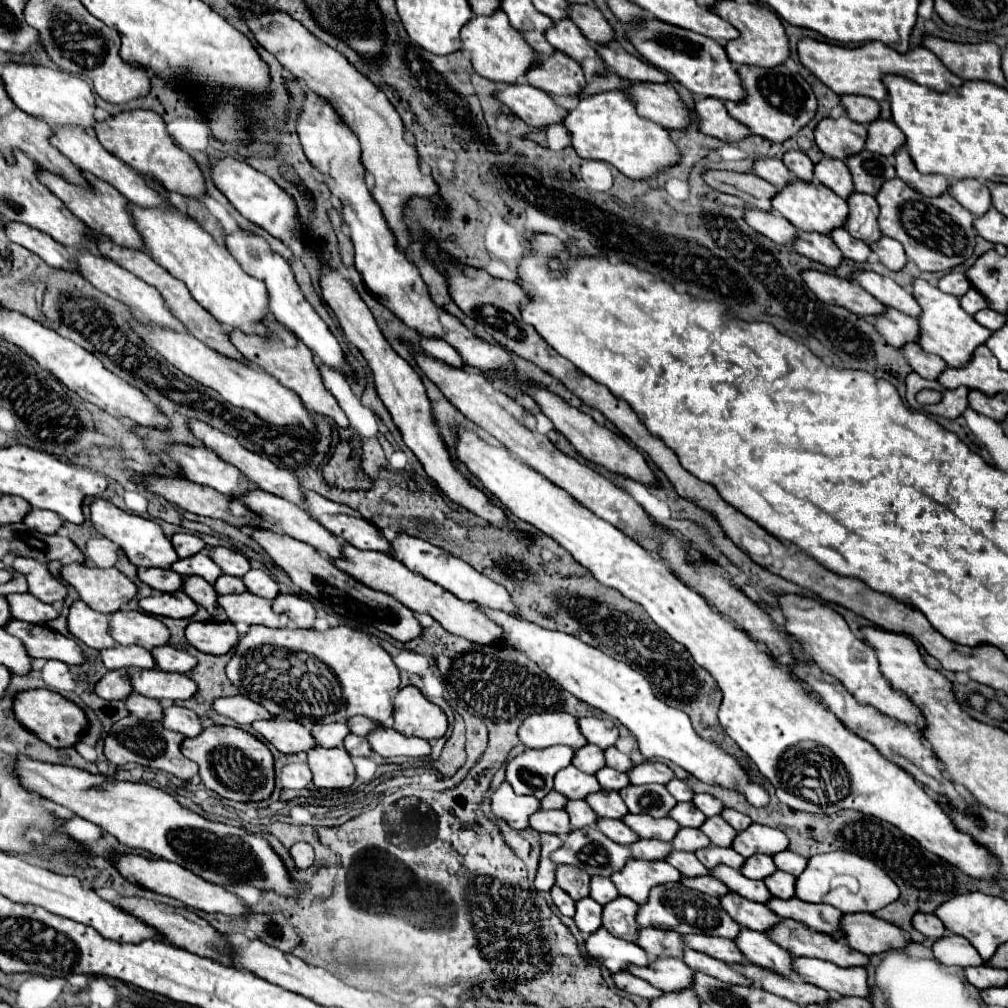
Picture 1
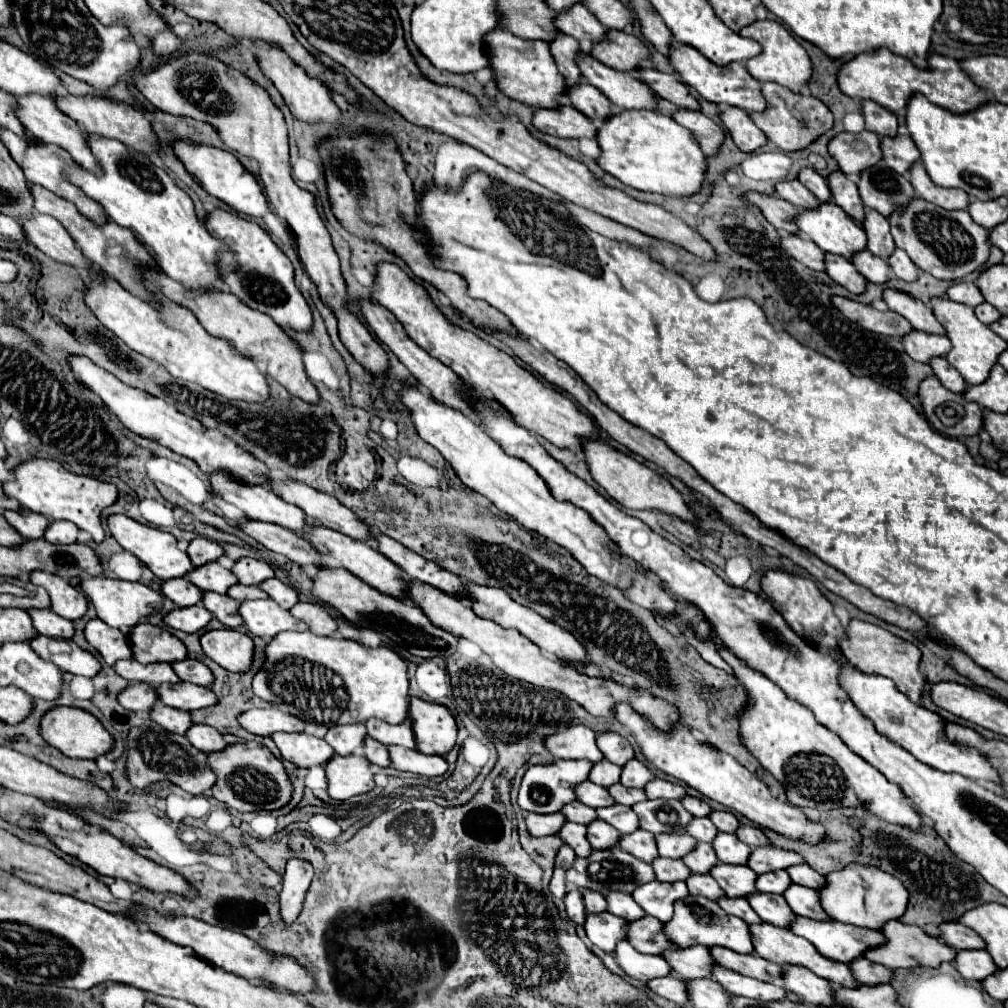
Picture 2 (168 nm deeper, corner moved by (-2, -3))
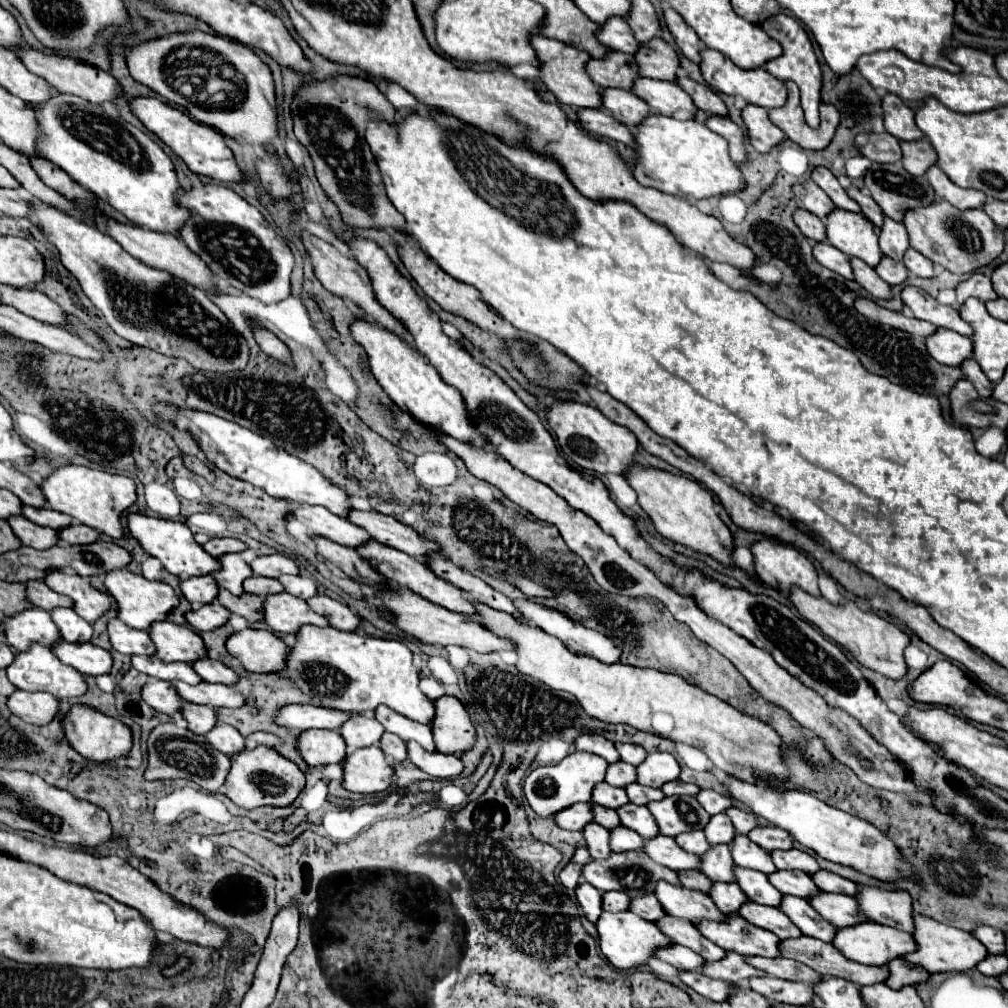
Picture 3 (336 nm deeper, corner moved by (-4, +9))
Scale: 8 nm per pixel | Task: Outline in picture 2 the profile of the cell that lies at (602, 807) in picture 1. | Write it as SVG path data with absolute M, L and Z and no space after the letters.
M613 804L607 808L597 808L597 816L601 820L609 822L611 826L615 826L621 834L629 834L639 828L639 818L637 818L637 814L633 814L633 810L629 806Z

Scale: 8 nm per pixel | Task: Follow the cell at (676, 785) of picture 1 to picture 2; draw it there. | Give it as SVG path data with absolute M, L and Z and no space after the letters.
M695 796L681 798L681 804L683 804L685 810L691 812L693 816L709 816L709 812L711 812L709 804L705 804L703 800L699 800L699 798L695 798Z

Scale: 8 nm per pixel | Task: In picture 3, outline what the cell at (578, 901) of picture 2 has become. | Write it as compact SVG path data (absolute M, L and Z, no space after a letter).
M589 882L579 884L575 894L577 894L577 900L579 900L583 912L585 912L585 918L595 924L603 912L603 908L601 908L603 906L603 894L599 890L595 890L595 886L591 886Z

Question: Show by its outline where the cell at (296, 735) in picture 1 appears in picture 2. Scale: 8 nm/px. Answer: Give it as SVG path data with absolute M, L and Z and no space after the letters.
M277 732L277 734L271 734L271 738L281 750L281 756L301 768L309 768L315 764L323 766L335 754L325 740L305 732L303 734Z

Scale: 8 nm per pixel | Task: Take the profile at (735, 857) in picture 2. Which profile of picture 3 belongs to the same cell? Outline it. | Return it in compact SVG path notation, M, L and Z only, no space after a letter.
M743 834L735 836L735 840L731 844L731 854L733 854L733 860L737 866L759 870L763 874L773 874L777 870L775 864L771 862L771 854L759 846L755 846L755 842L751 842Z

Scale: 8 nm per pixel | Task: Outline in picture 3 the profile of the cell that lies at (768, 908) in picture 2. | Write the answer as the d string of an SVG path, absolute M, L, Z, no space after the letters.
M783 896L781 910L799 926L799 930L805 936L813 936L823 942L833 942L837 926L831 926L831 922L823 920L815 910L811 910L811 904L807 900L795 896Z

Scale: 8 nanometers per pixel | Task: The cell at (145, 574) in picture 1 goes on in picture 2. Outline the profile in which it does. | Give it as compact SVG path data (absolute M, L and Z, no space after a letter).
M171 578L169 582L163 582L161 586L161 594L167 596L169 600L173 600L175 606L183 608L183 606L193 606L201 600L201 590L197 590L197 586L193 586L189 580L185 578Z

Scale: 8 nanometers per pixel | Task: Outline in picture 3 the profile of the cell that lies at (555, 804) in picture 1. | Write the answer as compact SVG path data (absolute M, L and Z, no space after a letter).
M593 804L593 816L595 816L595 822L599 822L607 830L613 830L615 826L621 826L619 814L615 810L611 810L611 808L603 808L603 806Z

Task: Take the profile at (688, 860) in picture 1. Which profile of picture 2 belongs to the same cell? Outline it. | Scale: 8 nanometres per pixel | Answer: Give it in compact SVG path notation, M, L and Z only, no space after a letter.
M691 872L687 878L687 888L693 896L707 896L711 900L717 900L721 894L725 894L711 874L693 874Z

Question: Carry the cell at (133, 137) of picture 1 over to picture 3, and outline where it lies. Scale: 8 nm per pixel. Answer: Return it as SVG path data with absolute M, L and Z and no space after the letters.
M27 44L27 50L15 50L15 52L23 60L27 70L45 78L51 86L55 86L63 94L75 94L75 96L81 96L81 98L95 102L95 104L105 104L105 102L121 96L121 88L119 88L117 80L109 72L103 72L87 62L79 62L75 58L69 58L69 56L63 58L63 56L55 56L55 54L45 54L41 50L31 48L29 44Z

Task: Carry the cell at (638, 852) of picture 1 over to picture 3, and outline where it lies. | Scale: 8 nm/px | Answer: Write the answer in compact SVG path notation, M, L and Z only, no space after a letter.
M695 870L681 872L681 874L679 874L679 880L681 880L683 886L689 886L691 890L699 890L699 892L703 892L703 894L709 894L709 892L711 892L711 886L713 886L713 882L711 882L705 874L695 872Z

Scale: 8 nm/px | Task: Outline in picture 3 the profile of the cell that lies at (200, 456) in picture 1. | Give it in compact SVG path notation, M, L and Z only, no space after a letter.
M297 504L293 518L307 524L319 536L325 536L325 538L329 538L341 546L347 546L347 548L359 548L371 540L367 530L351 524L345 518L331 514L323 506L307 506L307 504L301 506L301 504Z

